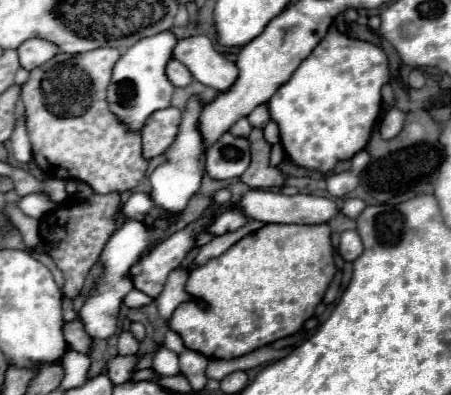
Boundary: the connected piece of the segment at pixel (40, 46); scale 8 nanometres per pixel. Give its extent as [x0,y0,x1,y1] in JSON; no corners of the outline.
[18,38,58,70]

